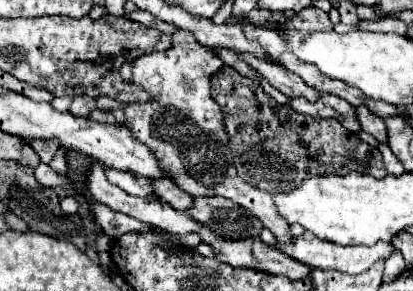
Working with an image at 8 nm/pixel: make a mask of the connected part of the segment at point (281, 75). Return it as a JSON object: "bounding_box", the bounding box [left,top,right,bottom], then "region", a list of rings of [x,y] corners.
{"bounding_box":[237,54,319,102],"region":[[[237,54],[243,62],[247,62],[255,72],[259,72],[263,78],[267,78],[279,92],[283,92],[289,98],[305,96],[309,102],[315,102],[319,98],[319,92],[315,88],[309,88],[297,74],[287,72],[283,66],[255,58],[253,54]]]}

